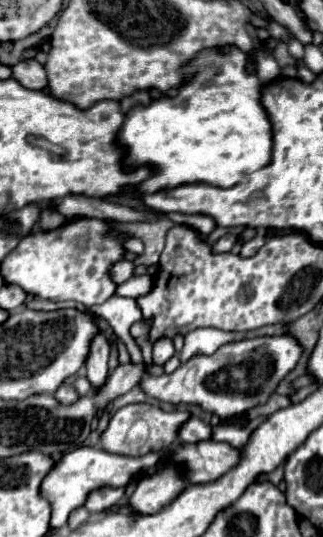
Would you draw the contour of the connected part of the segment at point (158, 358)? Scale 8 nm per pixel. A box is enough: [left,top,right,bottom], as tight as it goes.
[154,338,174,366]

